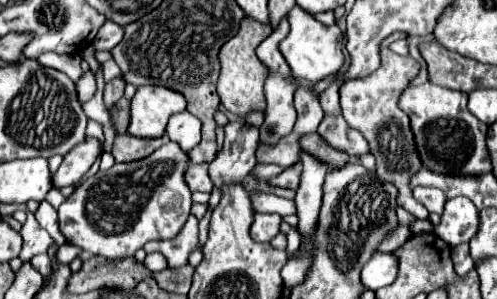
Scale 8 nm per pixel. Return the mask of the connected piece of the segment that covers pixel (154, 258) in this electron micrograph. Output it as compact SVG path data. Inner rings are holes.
M150 253L150 255L146 255L144 263L150 271L160 271L166 267L166 257L162 257L162 253Z

